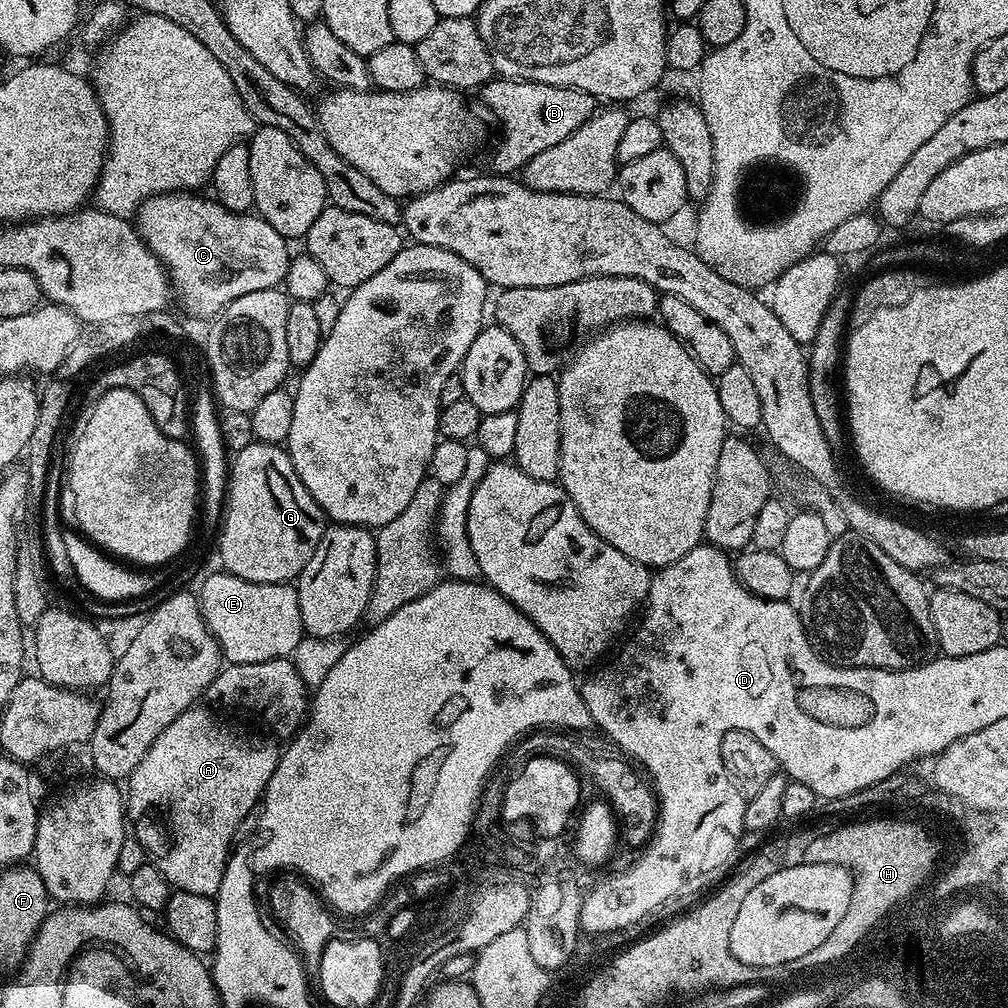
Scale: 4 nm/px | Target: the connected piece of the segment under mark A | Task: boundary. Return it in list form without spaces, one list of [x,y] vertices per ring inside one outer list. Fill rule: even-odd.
[[[200,707],[185,710],[154,738],[126,781],[126,806],[134,806],[136,800],[138,822],[152,822],[161,816],[154,822],[160,844],[146,852],[171,887],[215,897],[234,848],[234,832],[246,814],[257,811],[281,749],[276,748],[275,739],[239,732],[223,724],[211,707]]]

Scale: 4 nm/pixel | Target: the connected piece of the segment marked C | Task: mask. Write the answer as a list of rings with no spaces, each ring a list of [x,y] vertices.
[[[189,190],[187,192],[163,192],[163,194],[160,196],[151,196],[151,198],[144,201],[144,205],[141,206],[139,212],[136,213],[134,217],[134,227],[136,231],[139,232],[141,240],[144,241],[144,245],[148,247],[148,249],[153,252],[156,257],[158,257],[161,264],[164,265],[168,274],[168,279],[170,281],[171,291],[174,293],[175,299],[176,296],[178,299],[180,299],[181,306],[184,307],[185,310],[188,311],[192,316],[208,316],[207,318],[215,318],[220,315],[220,311],[223,310],[226,305],[228,305],[230,302],[234,302],[234,298],[242,298],[242,294],[254,294],[254,290],[266,290],[267,288],[274,288],[283,285],[284,275],[288,269],[288,262],[290,259],[290,251],[288,252],[289,241],[282,234],[278,234],[278,230],[274,230],[274,226],[270,226],[270,222],[266,222],[264,219],[262,219],[262,217],[259,216],[259,214],[249,214],[248,212],[235,212],[234,210],[226,210],[226,206],[222,206],[219,200],[215,198],[209,198],[209,200],[207,200],[206,197],[200,195],[204,194],[197,194],[195,191]]]

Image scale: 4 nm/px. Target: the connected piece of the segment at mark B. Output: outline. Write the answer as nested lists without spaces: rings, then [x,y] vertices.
[[[493,78],[482,89],[484,104],[496,115],[500,123],[500,141],[492,152],[491,171],[497,176],[512,176],[519,173],[525,162],[534,158],[534,154],[542,154],[550,146],[562,142],[562,138],[570,138],[578,126],[590,119],[597,111],[597,97],[586,94],[577,88],[563,88],[562,86],[550,86],[533,80],[514,80],[511,78]]]

